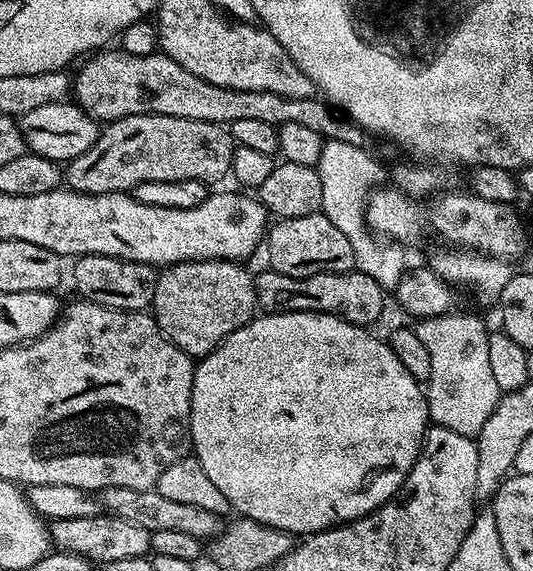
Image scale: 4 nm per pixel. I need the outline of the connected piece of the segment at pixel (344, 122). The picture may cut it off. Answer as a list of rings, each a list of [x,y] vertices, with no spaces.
[[[112,49],[85,58],[84,68],[74,75],[74,102],[91,119],[111,121],[131,115],[169,115],[221,125],[243,120],[266,121],[266,125],[277,128],[289,122],[314,129],[324,141],[333,139],[362,148],[369,146],[369,132],[323,98],[278,97],[278,93],[226,89],[210,85],[210,81],[202,81],[202,77],[194,77],[194,73],[182,69],[178,61],[163,53],[134,57],[119,49],[108,50]]]

